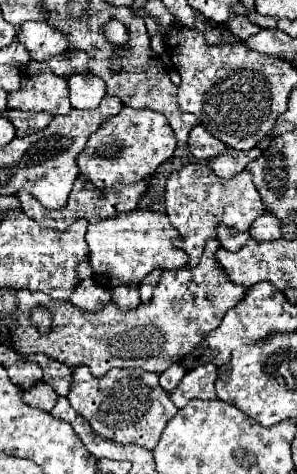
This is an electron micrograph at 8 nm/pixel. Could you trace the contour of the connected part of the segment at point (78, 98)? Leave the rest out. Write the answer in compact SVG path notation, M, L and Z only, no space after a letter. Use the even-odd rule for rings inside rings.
M72 75L68 79L70 103L76 109L94 109L106 95L104 81L96 75Z

